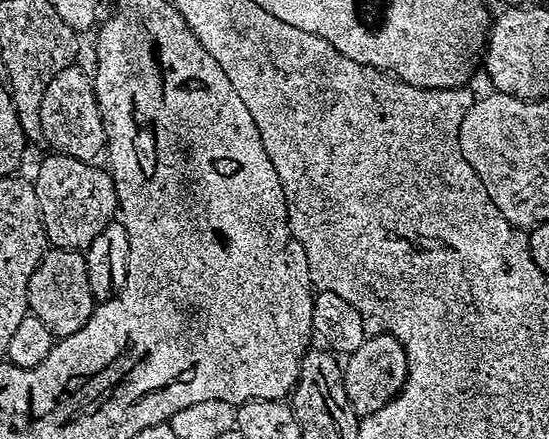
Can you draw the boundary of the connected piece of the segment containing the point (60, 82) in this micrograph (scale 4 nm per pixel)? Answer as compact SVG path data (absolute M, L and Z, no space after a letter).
M74 65L58 72L47 85L39 104L41 115L40 132L49 137L56 152L69 155L73 159L94 162L106 148L107 131L99 103L96 100L94 82L87 74Z

